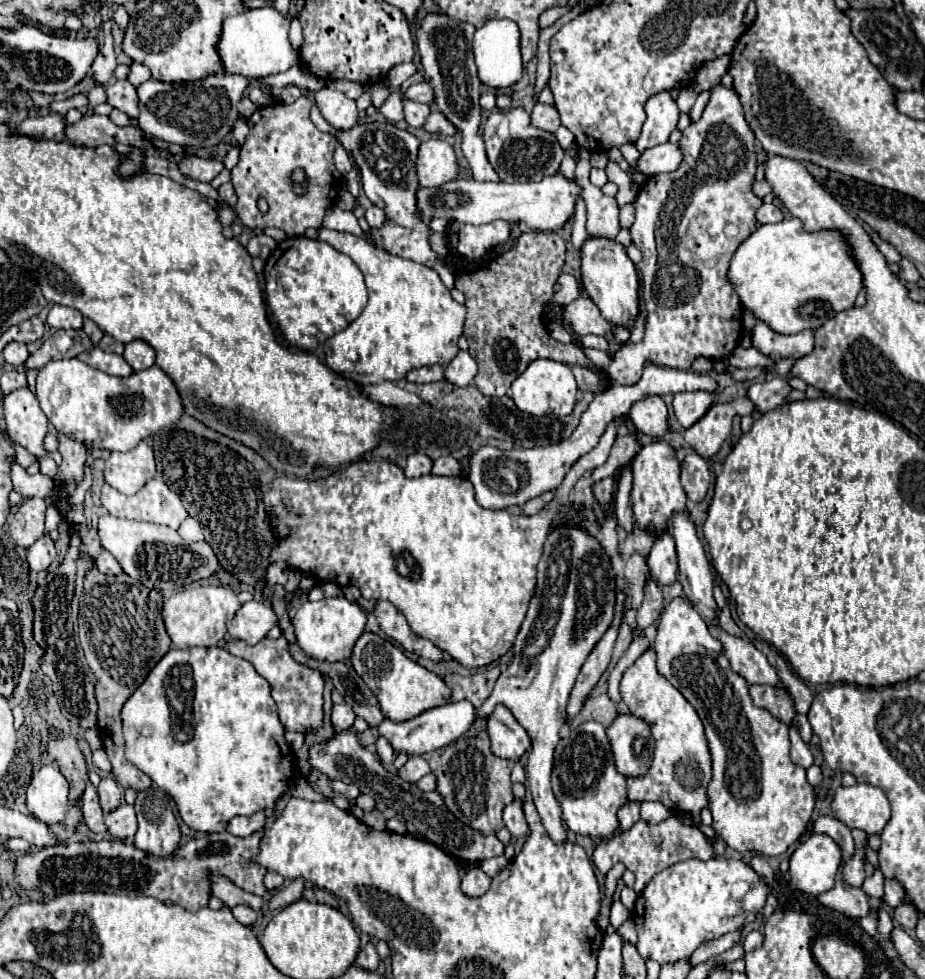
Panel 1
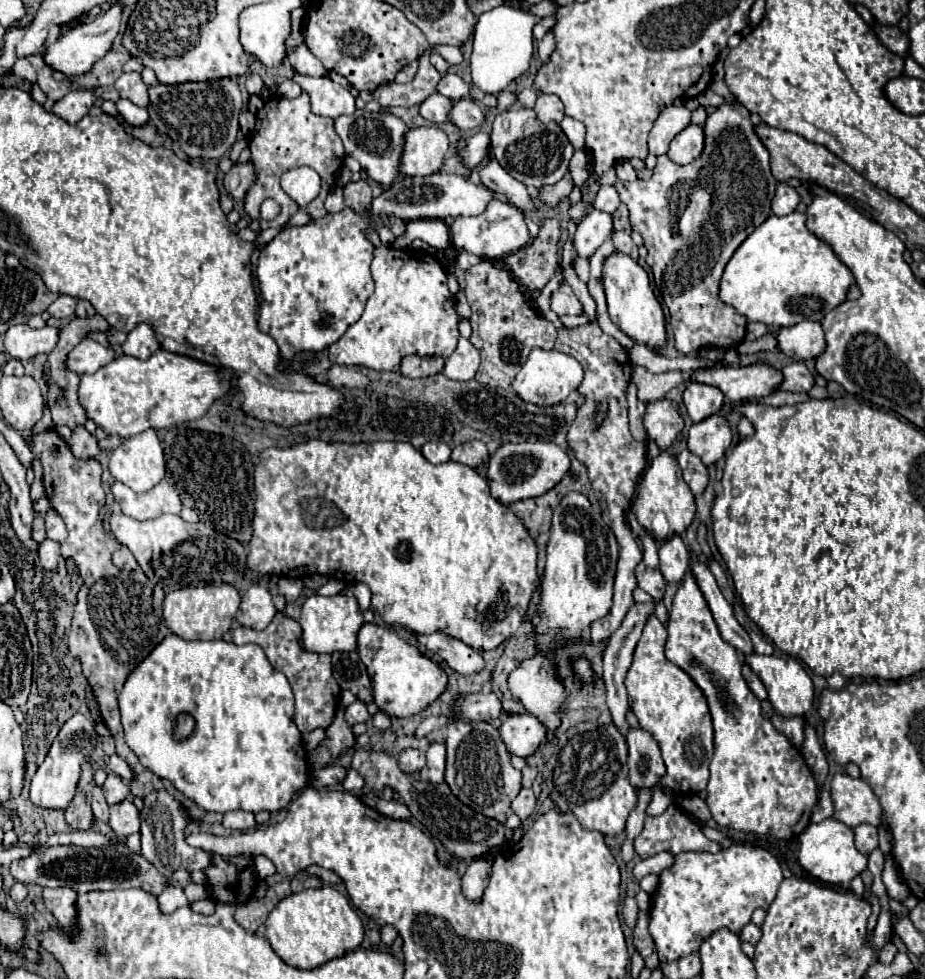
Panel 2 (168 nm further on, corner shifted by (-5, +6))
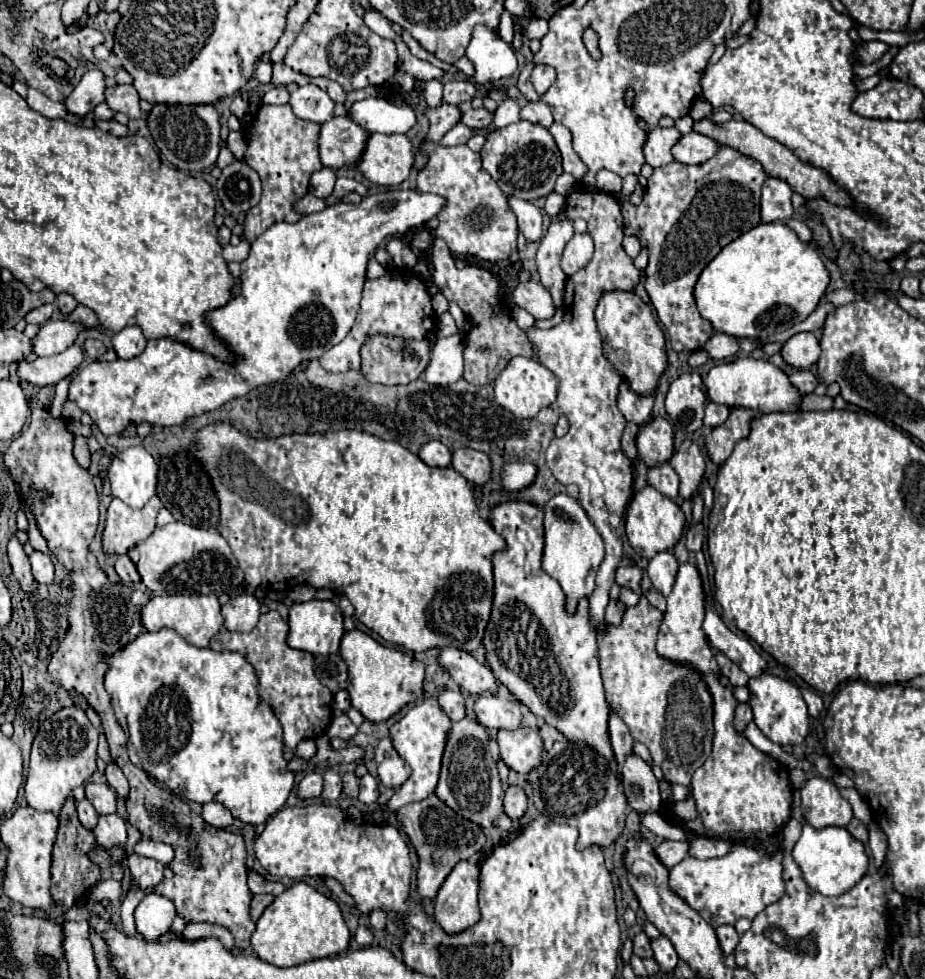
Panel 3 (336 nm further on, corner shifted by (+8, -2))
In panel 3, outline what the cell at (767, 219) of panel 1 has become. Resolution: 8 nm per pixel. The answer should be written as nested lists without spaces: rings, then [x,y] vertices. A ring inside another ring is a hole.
[[[768,176],[762,186],[762,222],[788,220],[792,216],[792,188],[780,178]]]

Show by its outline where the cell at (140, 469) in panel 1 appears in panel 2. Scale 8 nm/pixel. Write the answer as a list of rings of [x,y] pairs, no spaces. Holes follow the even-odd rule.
[[[145,430],[121,442],[109,458],[111,476],[135,492],[147,492],[165,476],[163,448],[156,430]]]

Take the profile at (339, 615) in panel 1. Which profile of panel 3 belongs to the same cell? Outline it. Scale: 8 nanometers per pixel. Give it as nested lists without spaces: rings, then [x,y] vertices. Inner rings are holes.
[[[310,600],[310,602],[298,602],[290,606],[288,614],[288,646],[296,650],[304,650],[310,654],[336,654],[340,648],[340,640],[344,636],[344,624],[342,624],[342,612],[332,600]]]

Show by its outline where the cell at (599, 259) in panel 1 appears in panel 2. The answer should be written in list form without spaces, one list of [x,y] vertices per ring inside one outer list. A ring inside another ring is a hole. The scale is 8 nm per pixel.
[[[613,252],[603,262],[603,290],[609,306],[609,316],[615,326],[619,326],[635,344],[645,344],[651,348],[661,348],[665,344],[665,316],[659,300],[655,298],[647,272],[637,264],[637,260],[629,258],[629,254]]]

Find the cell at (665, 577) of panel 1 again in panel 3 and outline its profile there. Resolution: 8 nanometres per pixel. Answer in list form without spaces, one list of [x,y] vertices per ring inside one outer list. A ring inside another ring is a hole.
[[[658,552],[648,564],[648,576],[654,588],[664,596],[670,594],[676,580],[676,572],[678,572],[678,562],[670,552]]]

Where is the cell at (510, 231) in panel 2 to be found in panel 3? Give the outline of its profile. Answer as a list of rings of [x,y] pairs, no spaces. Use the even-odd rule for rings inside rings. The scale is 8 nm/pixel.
[[[436,146],[426,168],[418,172],[416,190],[440,194],[446,200],[444,210],[436,216],[440,224],[434,230],[434,236],[444,238],[452,254],[478,256],[482,260],[496,262],[506,260],[516,252],[516,214],[512,214],[508,206],[508,196],[482,168],[478,152],[472,152],[468,146]]]

